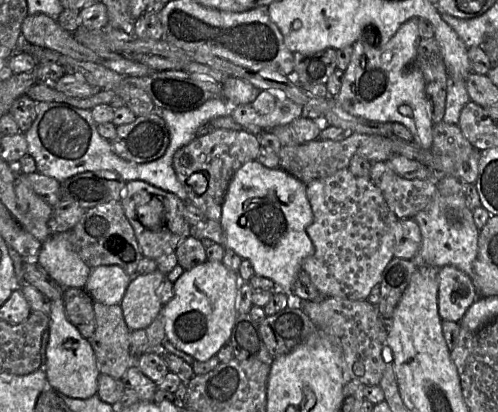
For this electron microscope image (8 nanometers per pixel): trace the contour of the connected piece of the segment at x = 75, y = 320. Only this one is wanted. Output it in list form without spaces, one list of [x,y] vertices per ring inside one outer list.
[[[70,287],[63,295],[69,321],[80,334],[89,339],[95,331],[94,299],[83,289]]]

